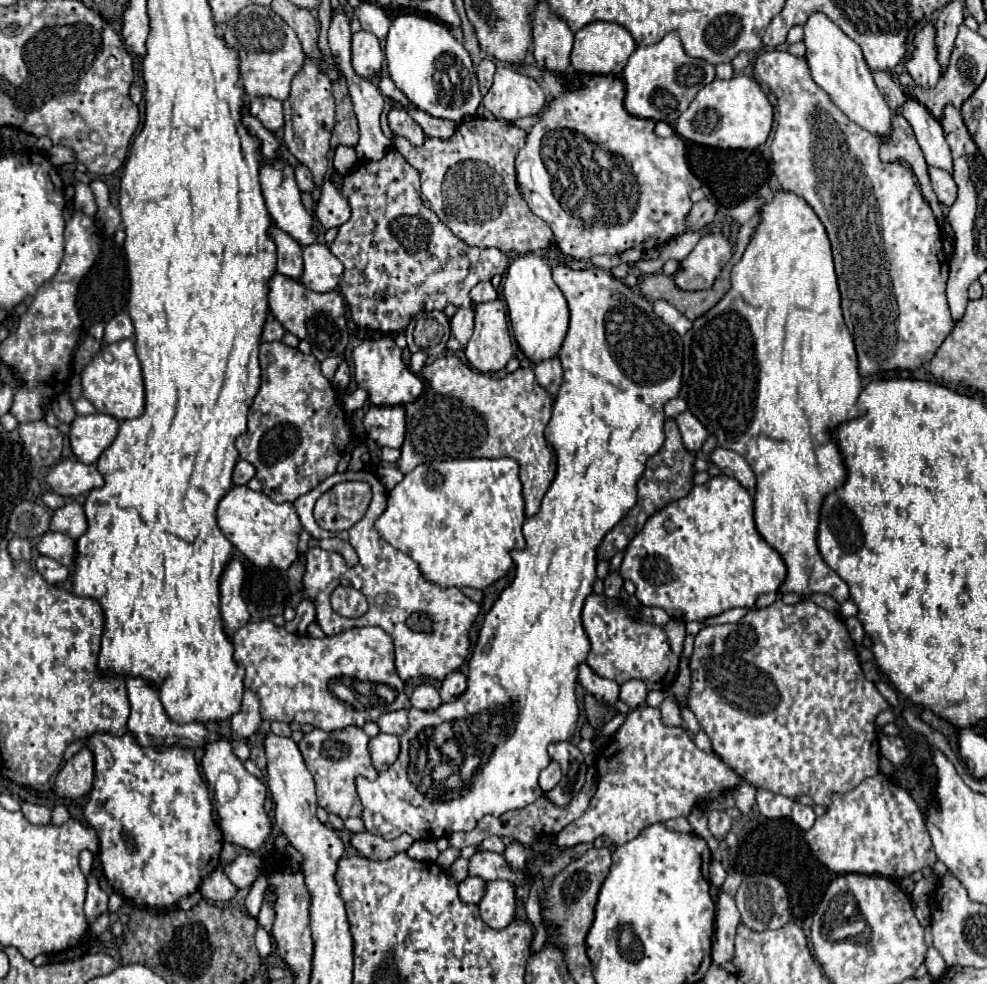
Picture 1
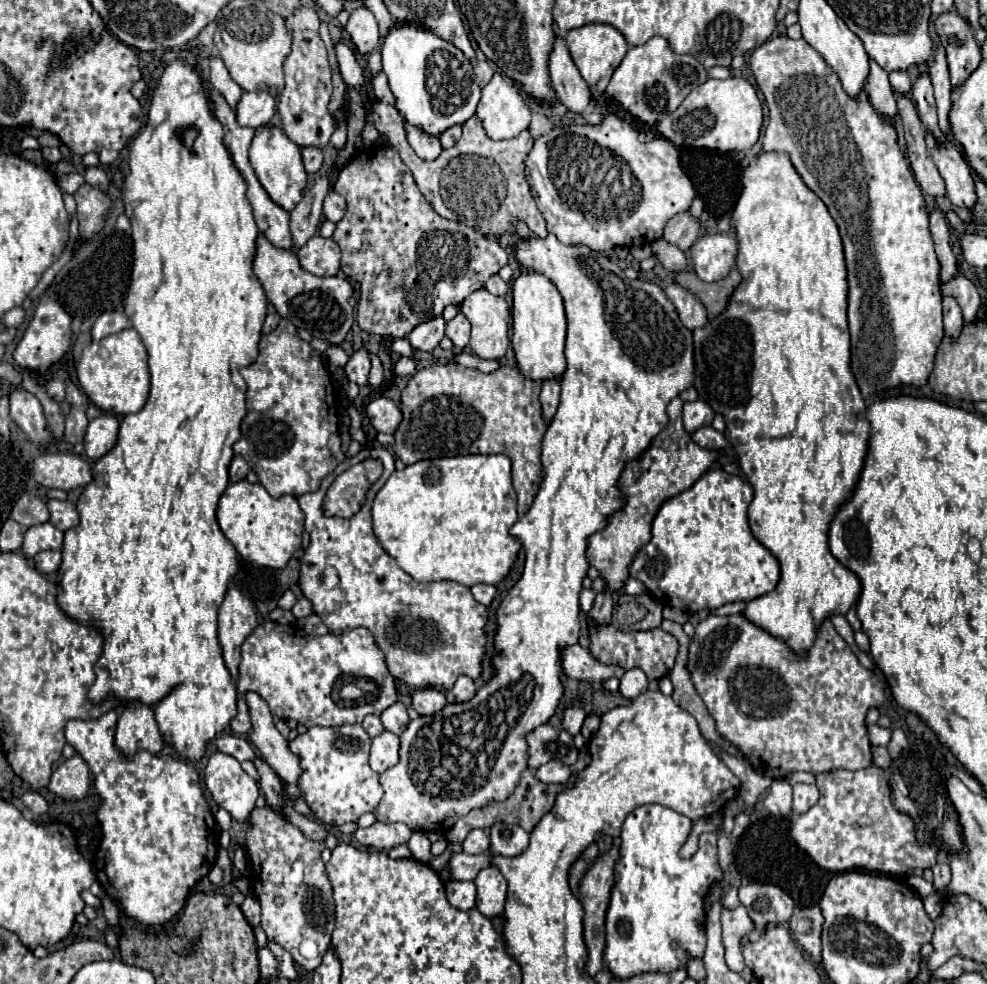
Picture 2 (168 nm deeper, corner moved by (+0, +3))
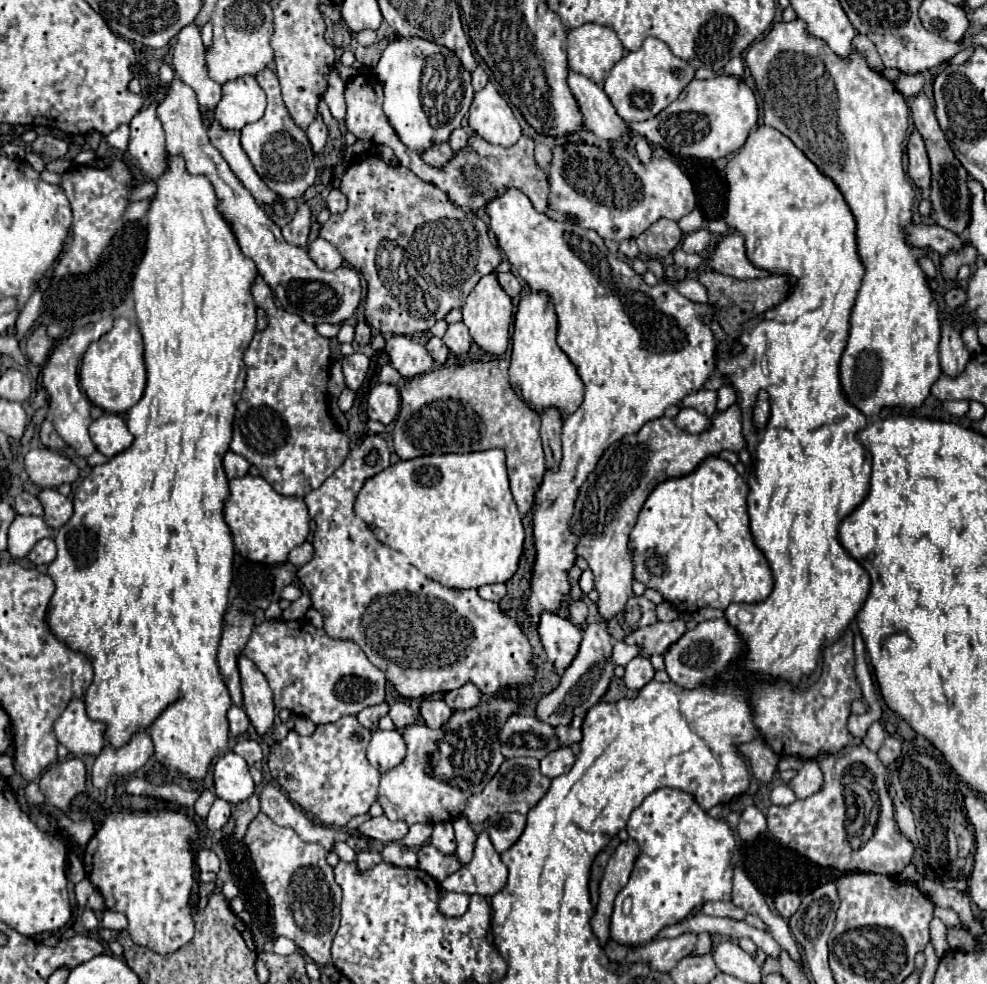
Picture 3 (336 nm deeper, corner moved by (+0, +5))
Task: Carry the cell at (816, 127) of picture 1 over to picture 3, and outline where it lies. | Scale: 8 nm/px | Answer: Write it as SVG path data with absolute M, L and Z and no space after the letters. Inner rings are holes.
M796 18L792 22L776 22L772 26L772 30L762 38L762 40L756 40L748 52L746 52L746 58L744 58L746 66L750 68L752 72L752 78L756 82L756 90L760 92L762 96L762 102L764 102L764 124L780 130L782 134L786 134L826 176L830 176L838 188L842 190L854 218L856 218L856 224L858 224L858 254L864 262L864 268L866 268L866 274L862 278L862 286L858 290L858 296L856 296L856 304L852 308L852 314L850 314L850 336L848 336L848 342L846 342L846 348L842 352L842 358L840 358L840 384L842 384L842 392L846 396L846 400L856 406L864 416L874 416L874 414L880 414L882 408L894 408L894 406L900 406L900 408L918 408L922 406L922 402L926 400L926 396L930 394L930 386L938 380L940 376L940 362L938 362L938 342L940 342L940 320L938 320L938 306L936 306L936 300L928 288L928 282L926 282L926 274L920 270L918 266L918 258L922 254L926 254L924 250L920 248L912 248L906 244L904 240L904 234L902 234L902 228L904 224L908 224L912 220L912 212L914 212L914 206L916 206L916 200L914 200L914 188L910 186L904 170L902 170L902 142L904 138L908 136L908 106L904 102L904 96L894 88L894 84L884 78L880 72L874 72L872 68L868 68L868 62L864 60L864 56L860 56L860 52L852 50L852 56L848 56L848 60L844 60L842 56L836 56L828 44L824 44L824 40L820 38L814 38L806 24Z

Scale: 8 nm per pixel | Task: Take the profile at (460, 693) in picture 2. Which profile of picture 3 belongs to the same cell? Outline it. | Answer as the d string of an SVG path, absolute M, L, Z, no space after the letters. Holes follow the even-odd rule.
M464 684L458 690L452 690L448 694L444 694L444 702L452 708L452 710L468 710L474 708L476 704L480 704L482 700L482 692L474 686L474 684Z

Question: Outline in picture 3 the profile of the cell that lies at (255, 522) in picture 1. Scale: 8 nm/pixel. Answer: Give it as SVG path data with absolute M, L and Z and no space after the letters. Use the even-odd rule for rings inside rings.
M242 476L230 480L230 498L224 508L226 522L232 530L236 550L262 564L284 564L290 550L306 542L310 532L310 516L300 496L280 496L262 476Z

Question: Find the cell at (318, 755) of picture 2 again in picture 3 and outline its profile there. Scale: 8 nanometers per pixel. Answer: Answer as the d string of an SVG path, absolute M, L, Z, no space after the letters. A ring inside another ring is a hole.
M342 716L332 724L322 724L312 736L300 736L290 730L288 736L270 746L268 768L288 798L300 804L318 822L344 828L352 816L366 814L378 798L380 772L370 766L366 748L372 732L356 716Z

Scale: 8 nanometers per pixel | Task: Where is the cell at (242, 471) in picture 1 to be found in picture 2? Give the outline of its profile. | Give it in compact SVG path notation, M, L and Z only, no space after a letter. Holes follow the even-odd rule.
M234 456L232 464L230 464L230 482L244 480L248 472L250 472L250 464L242 456Z

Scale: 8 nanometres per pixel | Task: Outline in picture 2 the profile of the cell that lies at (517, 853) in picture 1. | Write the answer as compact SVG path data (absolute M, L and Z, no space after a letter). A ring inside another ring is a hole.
M494 824L490 828L490 850L500 856L520 856L528 848L528 834L514 824Z

